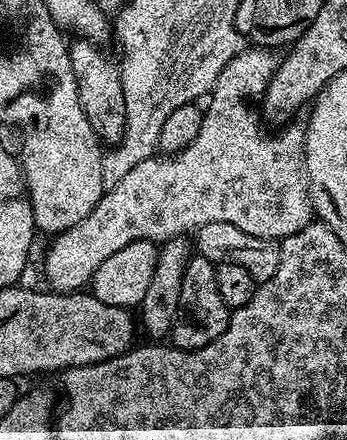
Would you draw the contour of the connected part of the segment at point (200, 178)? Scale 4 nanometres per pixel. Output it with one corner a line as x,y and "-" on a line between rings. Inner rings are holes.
248,47
218,75
216,86
207,98
198,135
185,149
171,155
153,155
142,159
130,175
105,188
102,199
74,227
51,238
52,246
42,260
42,277
49,290
75,293
91,282
94,271
110,255
130,247
135,241
163,243
202,228
206,223
234,223
246,235
258,235
267,241
281,239
302,231
314,219
312,200
308,197
308,178
304,171
304,129
289,123
271,137
264,133
261,105
264,92
278,64
277,54
263,47

